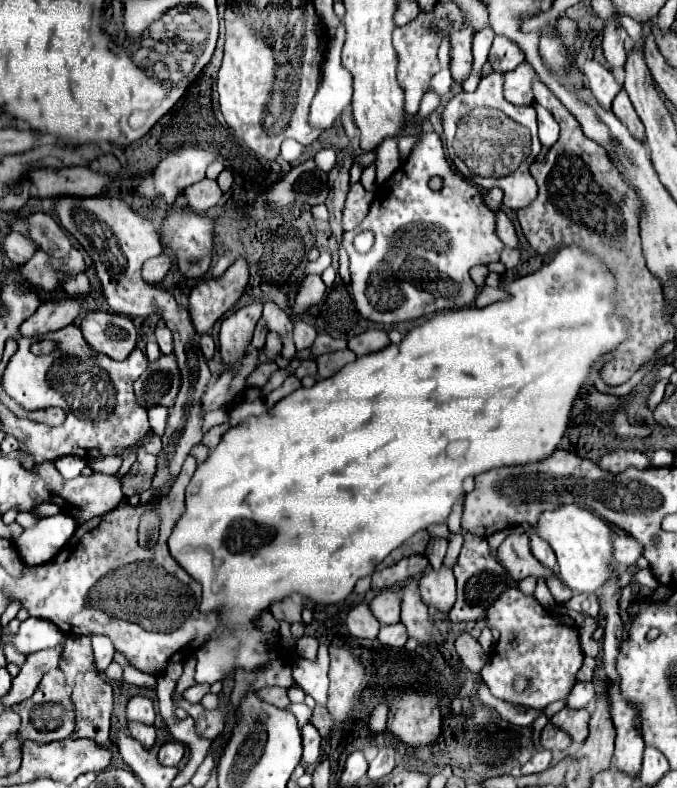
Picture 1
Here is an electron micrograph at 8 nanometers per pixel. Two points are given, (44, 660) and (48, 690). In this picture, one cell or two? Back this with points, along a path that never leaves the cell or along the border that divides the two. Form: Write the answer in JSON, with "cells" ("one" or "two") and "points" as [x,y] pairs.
{"cells":"two","points":[[11,708],[14,704],[30,698],[46,674]]}

